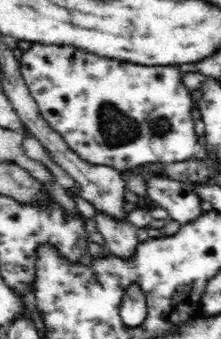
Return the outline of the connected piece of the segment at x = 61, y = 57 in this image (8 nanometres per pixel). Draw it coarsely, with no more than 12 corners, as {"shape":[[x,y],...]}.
{"shape":[[32,42],[19,64],[78,156],[204,150],[178,65]]}

